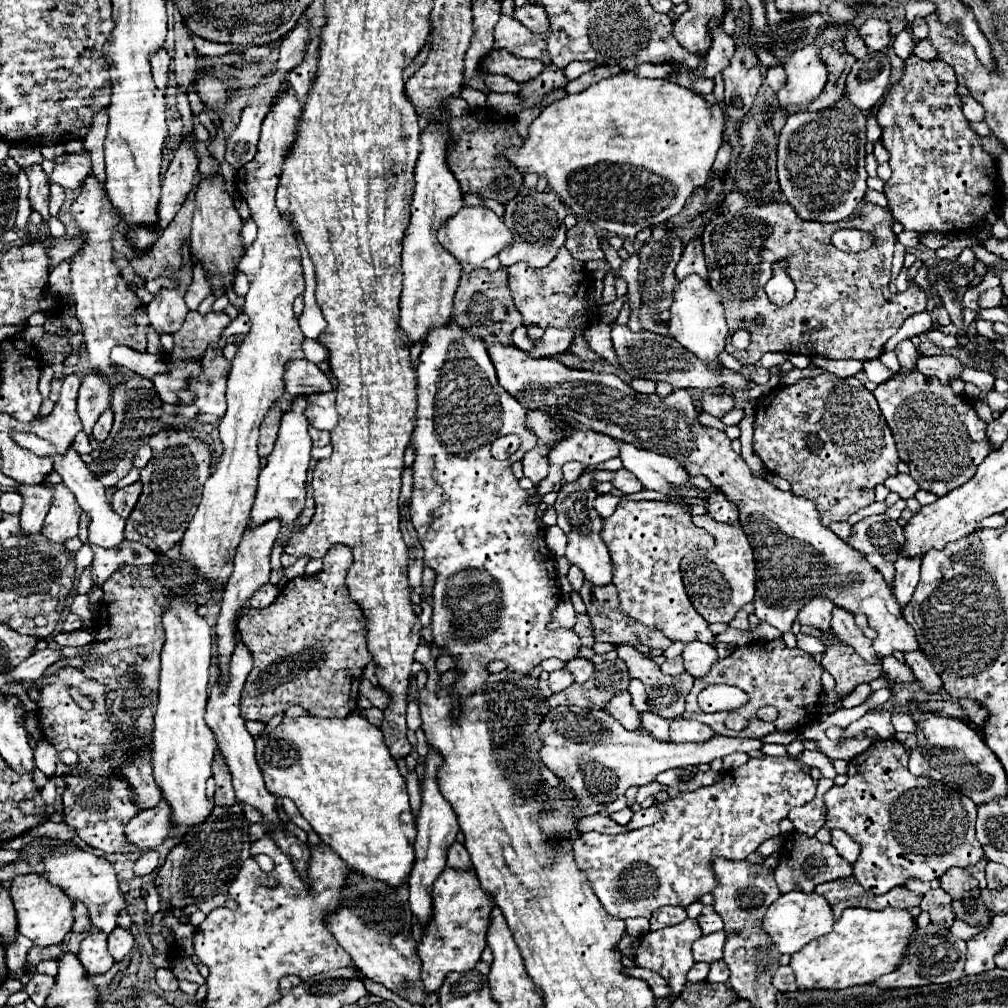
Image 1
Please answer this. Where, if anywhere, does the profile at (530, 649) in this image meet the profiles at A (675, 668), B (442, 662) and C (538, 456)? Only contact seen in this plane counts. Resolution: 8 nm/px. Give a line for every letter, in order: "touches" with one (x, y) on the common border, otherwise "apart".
A: apart
B: touches (451, 657)
C: touches (529, 450)

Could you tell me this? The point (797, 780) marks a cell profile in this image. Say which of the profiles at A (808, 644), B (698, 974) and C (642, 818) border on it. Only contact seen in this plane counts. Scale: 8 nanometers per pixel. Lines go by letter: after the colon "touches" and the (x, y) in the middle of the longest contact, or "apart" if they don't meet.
A: apart
B: apart
C: touches (650, 823)

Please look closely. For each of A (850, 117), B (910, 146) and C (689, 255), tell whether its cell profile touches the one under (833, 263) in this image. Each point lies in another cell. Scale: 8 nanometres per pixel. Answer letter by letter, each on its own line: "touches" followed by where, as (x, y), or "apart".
A: touches (811, 220)
B: touches (891, 213)
C: touches (704, 258)

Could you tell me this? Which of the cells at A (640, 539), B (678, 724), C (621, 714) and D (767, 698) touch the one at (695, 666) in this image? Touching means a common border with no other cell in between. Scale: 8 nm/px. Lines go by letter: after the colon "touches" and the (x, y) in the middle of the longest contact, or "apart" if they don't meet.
A: touches (700, 641)
B: apart
C: apart
D: touches (708, 671)

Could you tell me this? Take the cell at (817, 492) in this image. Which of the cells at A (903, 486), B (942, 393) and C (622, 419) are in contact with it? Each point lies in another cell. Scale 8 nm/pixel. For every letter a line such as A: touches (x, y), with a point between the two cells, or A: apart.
A: touches (890, 476)
B: touches (887, 425)
C: touches (814, 506)

